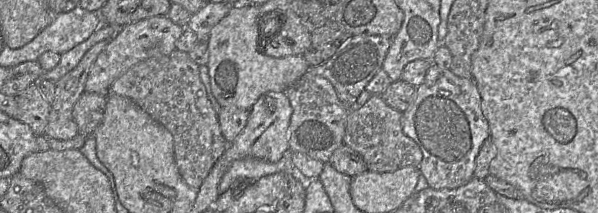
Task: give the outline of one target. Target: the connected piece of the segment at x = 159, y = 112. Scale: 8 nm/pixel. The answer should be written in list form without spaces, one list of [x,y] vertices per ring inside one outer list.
[[[176,48],[168,55],[150,58],[131,67],[110,86],[110,93],[129,98],[170,131],[179,173],[190,188],[198,191],[228,144],[201,81],[199,65],[187,52]]]

